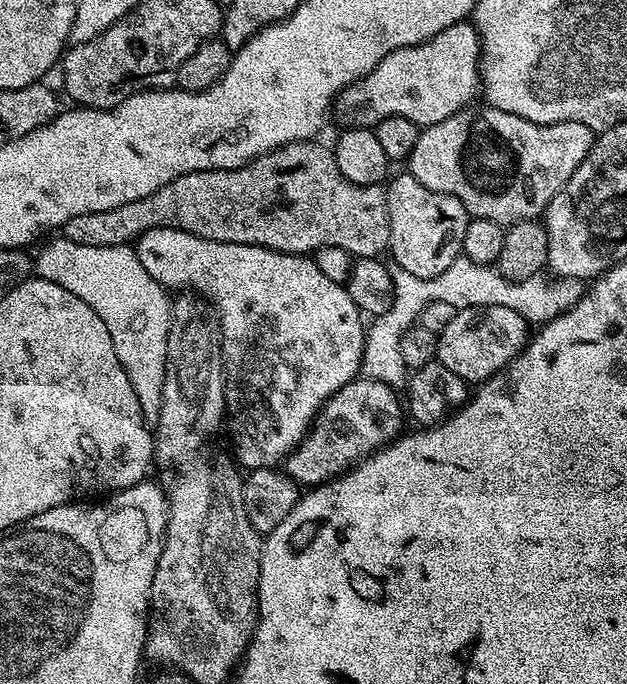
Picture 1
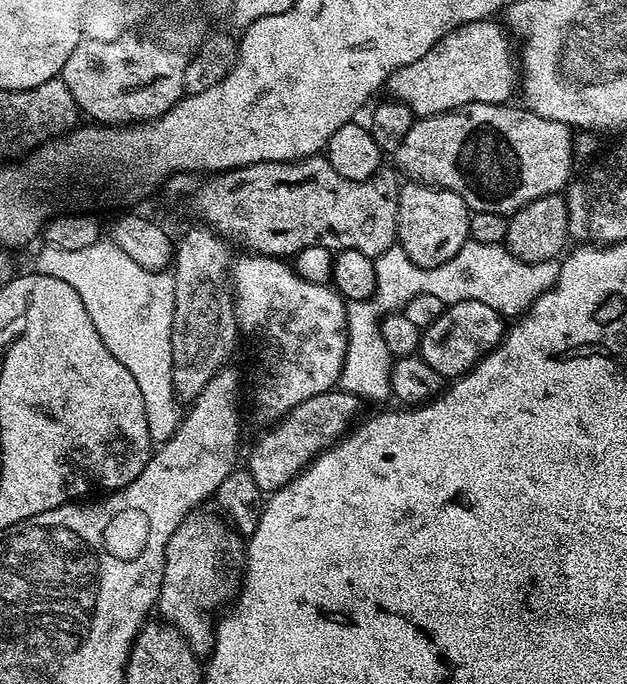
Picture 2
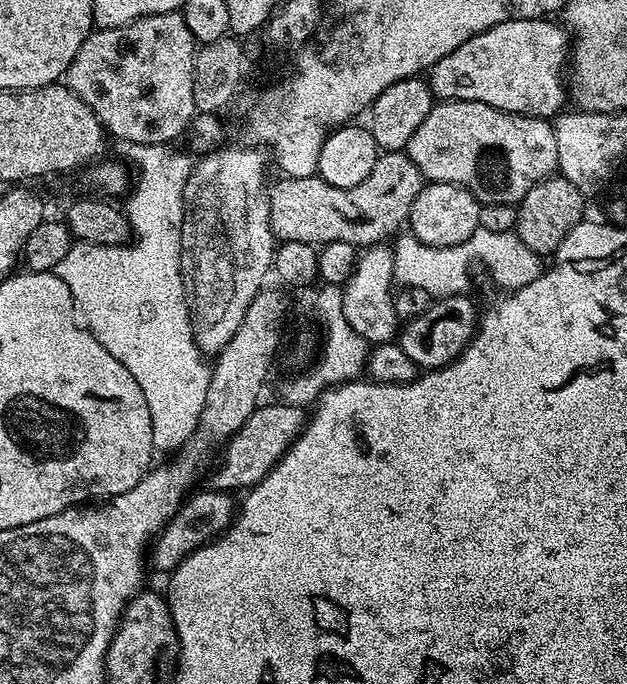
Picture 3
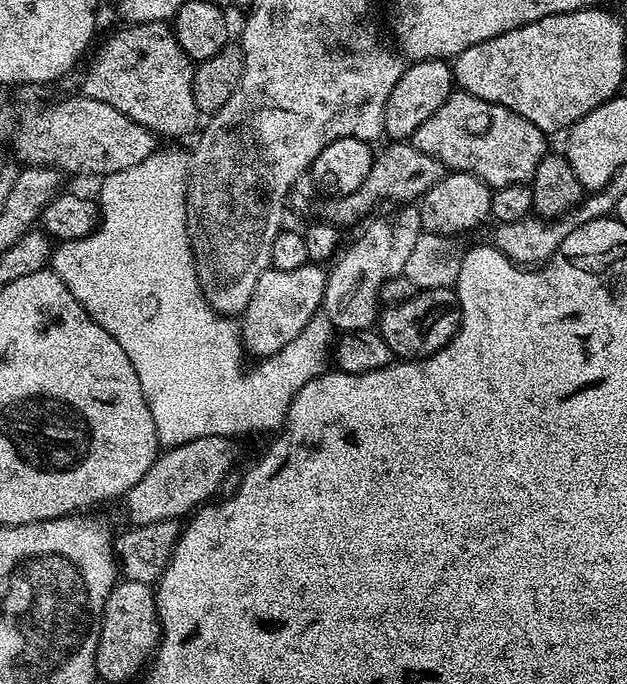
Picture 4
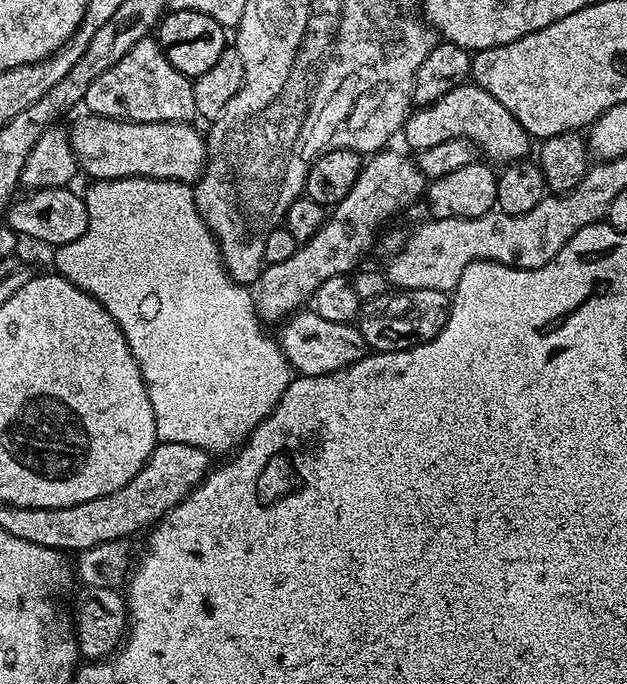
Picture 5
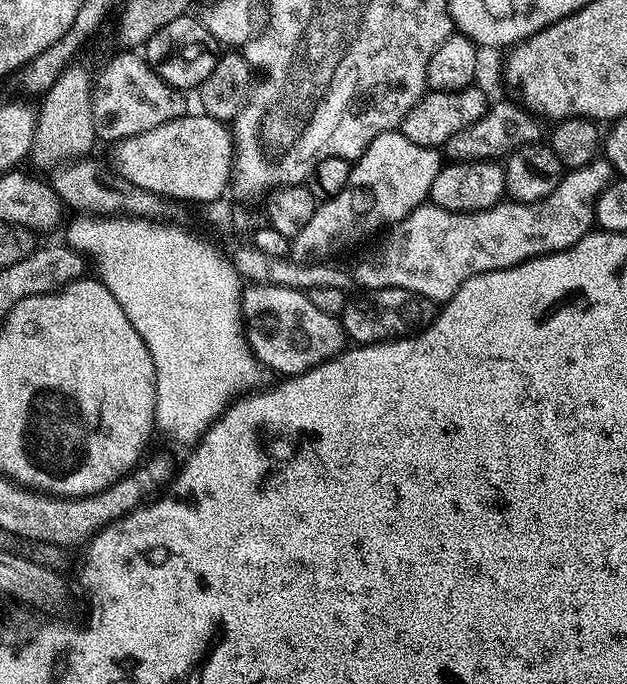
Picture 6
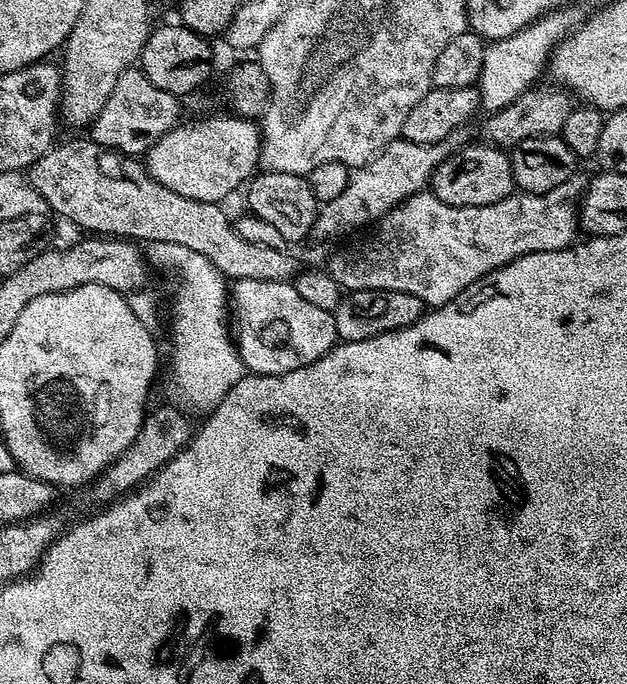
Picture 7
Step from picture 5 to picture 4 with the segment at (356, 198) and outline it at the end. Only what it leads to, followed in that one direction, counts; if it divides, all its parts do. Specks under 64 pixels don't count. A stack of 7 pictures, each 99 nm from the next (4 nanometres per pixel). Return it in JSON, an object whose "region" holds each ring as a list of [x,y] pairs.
{"region":[[[309,262],[298,266],[298,270],[278,270],[268,267],[258,278],[254,294],[239,317],[240,340],[245,353],[263,358],[295,345],[298,334],[321,311],[324,302],[324,287],[328,281],[325,269],[319,263]]]}

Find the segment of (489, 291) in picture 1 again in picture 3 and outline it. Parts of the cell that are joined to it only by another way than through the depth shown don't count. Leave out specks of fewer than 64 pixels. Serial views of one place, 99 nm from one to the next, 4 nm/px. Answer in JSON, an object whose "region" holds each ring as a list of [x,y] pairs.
{"region":[[[478,227],[466,242],[458,246],[426,246],[418,237],[400,234],[395,237],[392,248],[394,258],[394,280],[397,285],[409,288],[418,286],[426,290],[433,298],[458,296],[469,291],[468,275],[472,272],[472,263],[485,264],[492,271],[492,280],[500,290],[515,290],[530,286],[534,278],[544,271],[545,261],[526,242],[516,237],[515,231],[494,234],[494,230]]]}

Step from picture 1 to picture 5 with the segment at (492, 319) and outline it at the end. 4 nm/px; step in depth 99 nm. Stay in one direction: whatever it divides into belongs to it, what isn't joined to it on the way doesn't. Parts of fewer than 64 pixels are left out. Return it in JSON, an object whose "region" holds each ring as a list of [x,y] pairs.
{"region":[[[390,290],[384,296],[363,301],[359,312],[356,313],[354,323],[372,352],[401,352],[414,347],[415,344],[425,344],[427,340],[434,339],[442,330],[442,326],[446,326],[451,309],[450,296],[446,292],[438,290]]]}

